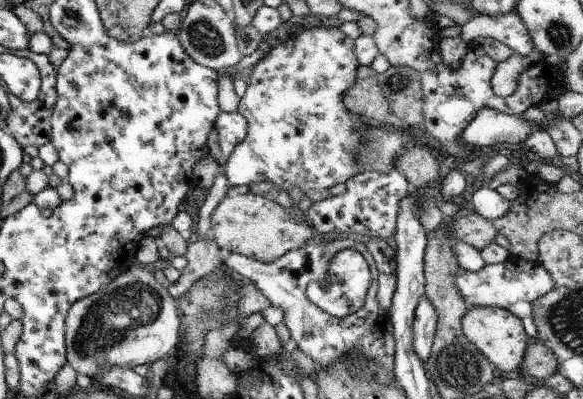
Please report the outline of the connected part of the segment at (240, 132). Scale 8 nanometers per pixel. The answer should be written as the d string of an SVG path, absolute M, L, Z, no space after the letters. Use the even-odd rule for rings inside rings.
M221 112L216 121L221 148L219 164L226 162L237 143L247 135L247 120L241 113Z

